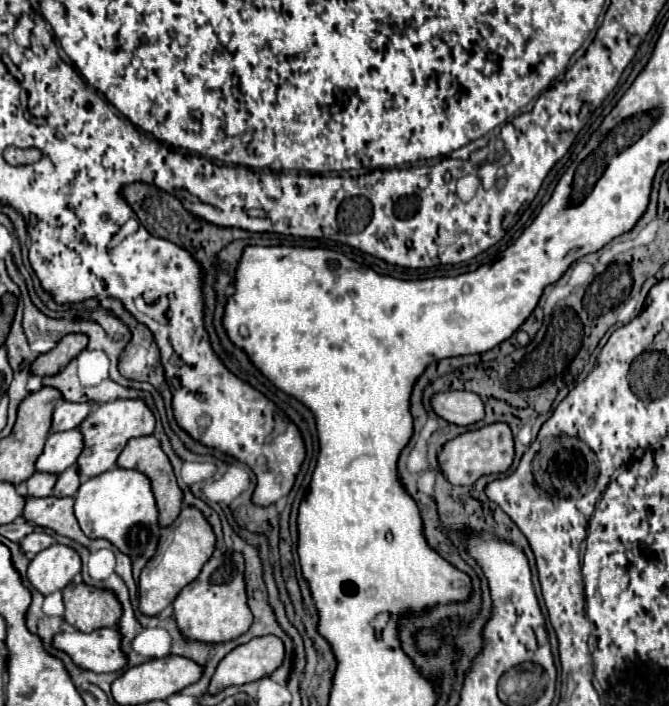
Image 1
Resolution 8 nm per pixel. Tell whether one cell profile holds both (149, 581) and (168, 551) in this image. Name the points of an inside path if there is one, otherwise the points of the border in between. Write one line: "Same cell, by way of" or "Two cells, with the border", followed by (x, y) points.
Same cell, by way of (160, 569)

